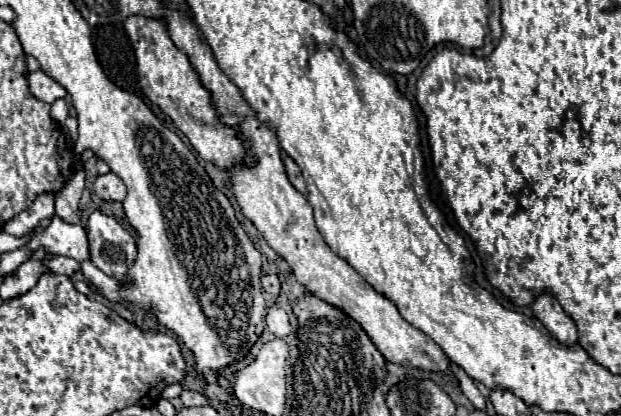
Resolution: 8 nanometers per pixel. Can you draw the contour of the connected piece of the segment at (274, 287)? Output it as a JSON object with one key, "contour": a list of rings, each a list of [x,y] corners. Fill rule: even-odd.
{"contour":[[[265,274],[265,276],[261,278],[261,282],[263,282],[263,290],[265,290],[265,292],[269,292],[269,294],[273,294],[273,296],[279,294],[281,282],[279,282],[277,274]]]}

